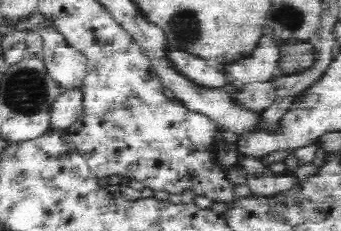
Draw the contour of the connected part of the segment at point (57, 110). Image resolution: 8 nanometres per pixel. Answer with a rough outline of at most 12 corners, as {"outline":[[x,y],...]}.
{"outline":[[65,90],[50,126],[67,130],[83,114],[82,90]]}

